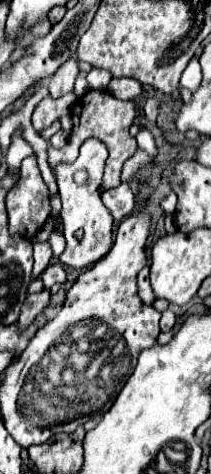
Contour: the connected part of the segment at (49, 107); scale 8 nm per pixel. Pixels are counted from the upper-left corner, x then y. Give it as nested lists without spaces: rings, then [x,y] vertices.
[[[69,93],[69,95],[63,95],[59,99],[53,99],[53,97],[45,97],[43,101],[37,103],[35,107],[35,113],[33,113],[33,127],[37,131],[53,125],[53,121],[61,119],[63,115],[71,113],[71,107],[73,103],[77,101],[77,95],[75,93]]]

